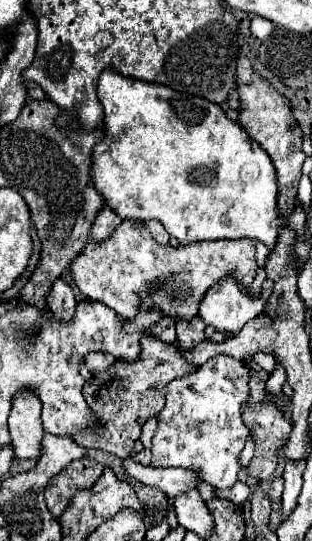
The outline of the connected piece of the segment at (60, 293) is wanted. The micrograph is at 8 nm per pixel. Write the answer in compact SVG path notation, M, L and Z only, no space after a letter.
M55 280L55 288L51 288L51 296L47 298L47 302L49 302L49 308L51 308L53 316L59 322L73 320L77 300L75 300L75 294L73 294L71 286L67 286L63 280Z

